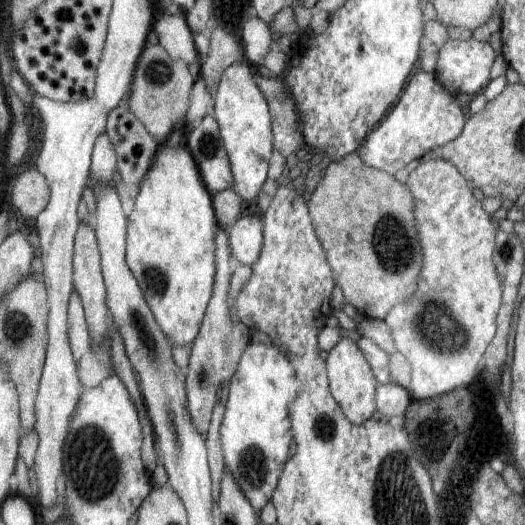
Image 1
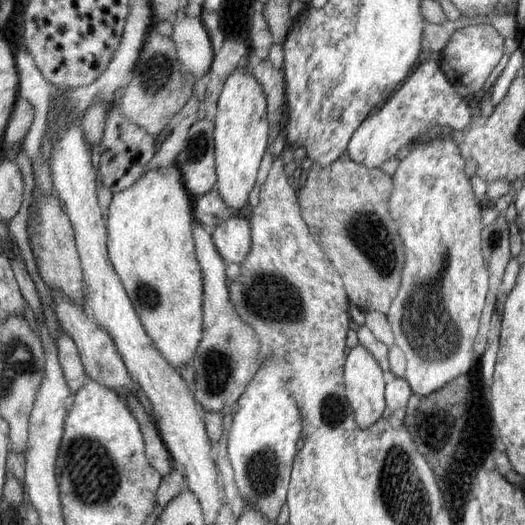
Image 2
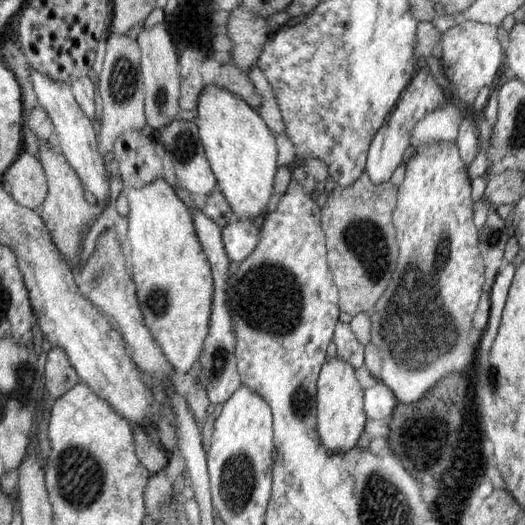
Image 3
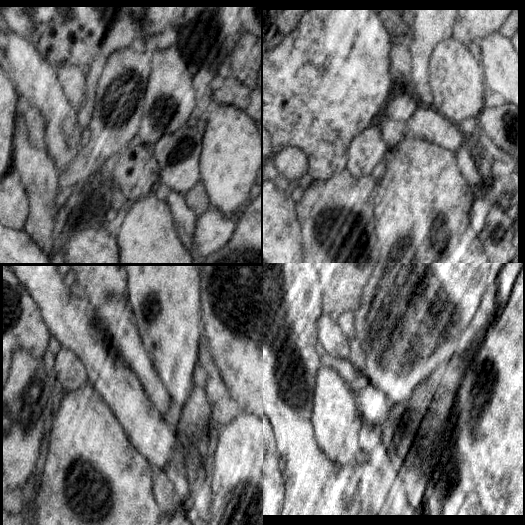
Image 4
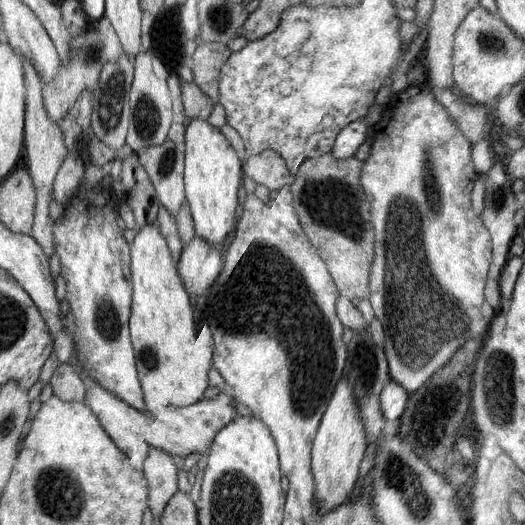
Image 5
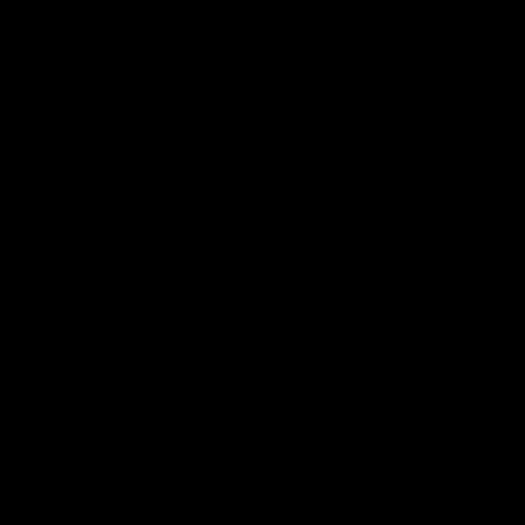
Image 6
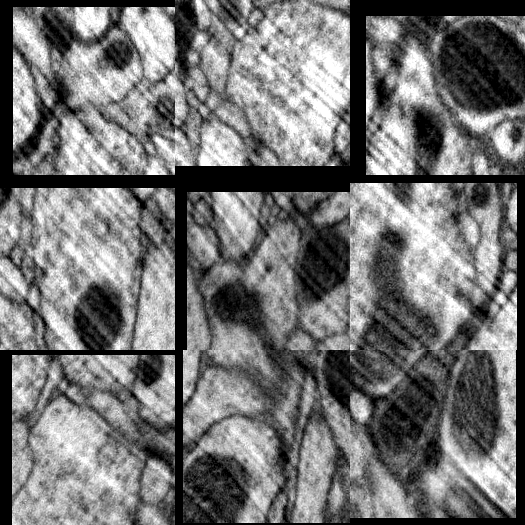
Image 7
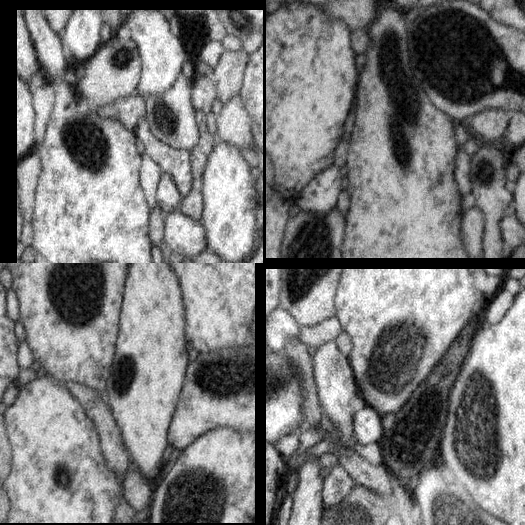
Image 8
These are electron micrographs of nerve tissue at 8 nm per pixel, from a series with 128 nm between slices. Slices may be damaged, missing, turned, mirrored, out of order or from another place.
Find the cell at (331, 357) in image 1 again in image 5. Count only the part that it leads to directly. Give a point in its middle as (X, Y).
(337, 455)

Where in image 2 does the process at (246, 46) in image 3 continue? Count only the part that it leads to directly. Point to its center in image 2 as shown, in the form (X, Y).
(275, 10)

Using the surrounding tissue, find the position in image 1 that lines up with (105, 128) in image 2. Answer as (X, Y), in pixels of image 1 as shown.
(111, 133)

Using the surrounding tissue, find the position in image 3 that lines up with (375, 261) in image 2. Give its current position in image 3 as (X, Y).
(378, 266)

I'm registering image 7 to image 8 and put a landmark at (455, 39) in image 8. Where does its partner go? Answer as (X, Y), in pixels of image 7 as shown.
(477, 49)

